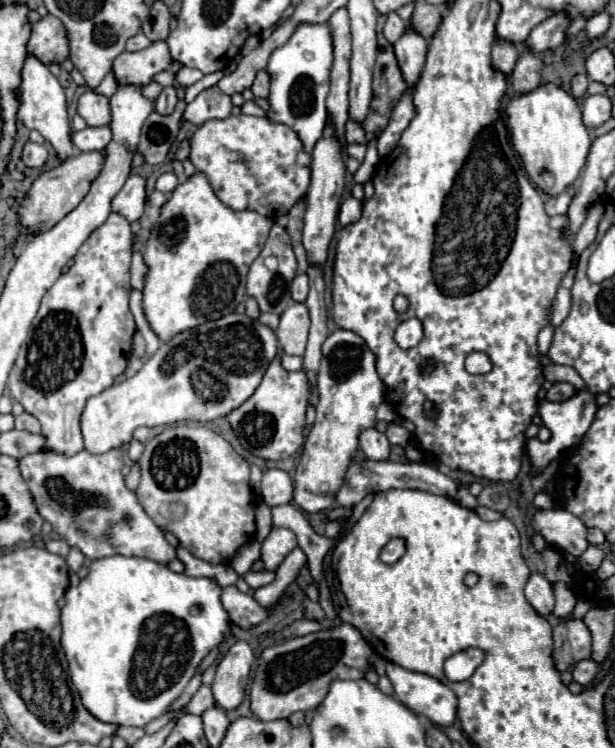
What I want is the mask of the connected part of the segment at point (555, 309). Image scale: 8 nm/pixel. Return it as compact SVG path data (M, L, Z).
M576 262L570 266L568 274L564 276L564 280L562 280L562 284L560 284L560 288L558 288L556 300L552 302L552 308L550 308L550 322L552 322L554 328L560 326L560 324L566 320L568 312L570 312L570 304L572 304L570 290L572 290L572 280L574 280L574 272L576 272L574 268L576 268Z

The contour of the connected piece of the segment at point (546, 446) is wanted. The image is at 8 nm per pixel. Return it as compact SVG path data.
M576 392L572 398L568 398L564 402L548 402L548 400L542 400L538 414L540 414L544 426L550 428L552 438L550 438L550 442L541 442L538 438L532 438L528 440L528 444L526 443L526 454L528 454L530 464L532 464L532 472L530 474L536 476L536 474L544 472L544 468L552 460L556 460L556 458L572 452L574 448L578 448L580 440L584 438L584 434L588 432L588 428L590 428L590 424L594 420L596 410L598 410L596 398L590 392Z

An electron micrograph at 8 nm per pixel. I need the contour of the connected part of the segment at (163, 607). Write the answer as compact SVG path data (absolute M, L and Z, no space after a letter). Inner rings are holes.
M108 556L108 558L100 558L94 560L90 564L90 572L84 580L80 580L78 586L68 588L66 590L66 604L62 608L62 638L60 644L66 652L66 658L72 662L70 668L70 678L80 694L80 700L84 704L84 708L100 722L108 722L108 724L116 724L116 726L146 726L150 720L162 716L170 704L182 694L182 690L186 688L186 684L190 682L190 678L194 676L198 664L202 662L202 658L214 648L224 644L230 636L230 618L228 612L222 608L220 604L220 592L222 588L208 578L190 578L186 574L176 574L172 572L166 564L160 562L152 562L148 558L128 558L128 556ZM200 606L198 614L192 614L192 608Z

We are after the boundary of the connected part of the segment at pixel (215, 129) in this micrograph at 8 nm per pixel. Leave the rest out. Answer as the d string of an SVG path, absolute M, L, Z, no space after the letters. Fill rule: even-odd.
M228 116L222 120L208 120L204 122L190 138L190 162L196 166L198 172L204 172L212 184L214 194L232 210L266 210L268 216L282 216L286 214L306 192L310 186L310 164L312 156L304 152L300 138L292 128L284 124L274 124L268 118L258 116Z

